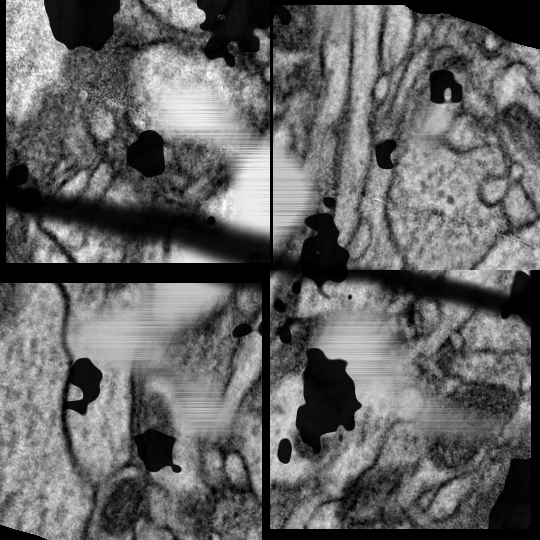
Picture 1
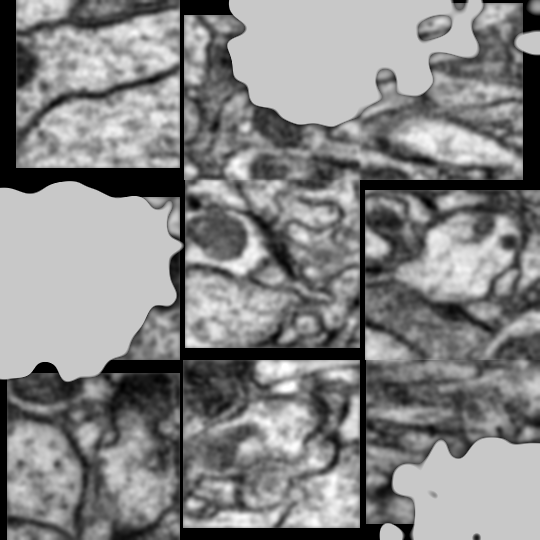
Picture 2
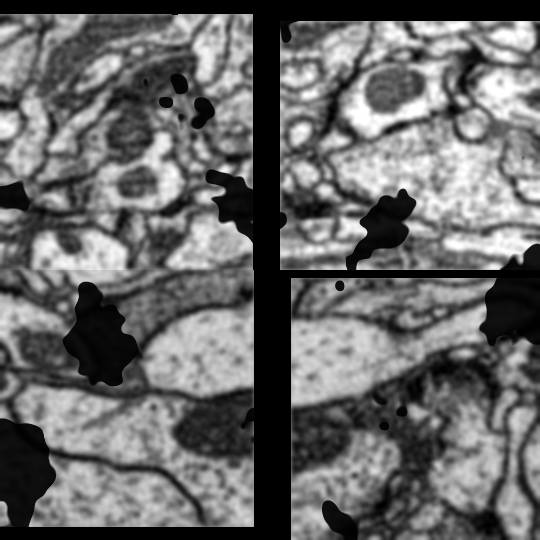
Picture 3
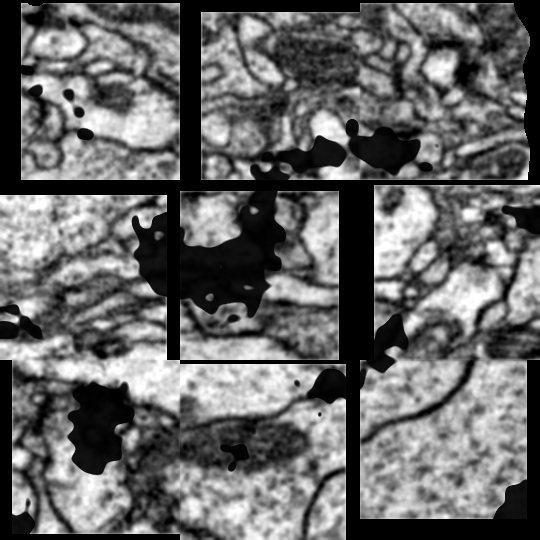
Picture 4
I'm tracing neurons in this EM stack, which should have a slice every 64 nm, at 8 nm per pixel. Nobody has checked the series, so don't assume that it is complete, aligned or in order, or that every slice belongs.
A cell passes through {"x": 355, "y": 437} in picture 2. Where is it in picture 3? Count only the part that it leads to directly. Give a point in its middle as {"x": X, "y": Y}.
{"x": 373, "y": 101}

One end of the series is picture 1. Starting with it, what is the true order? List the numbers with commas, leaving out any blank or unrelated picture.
1, 4, 3, 2

